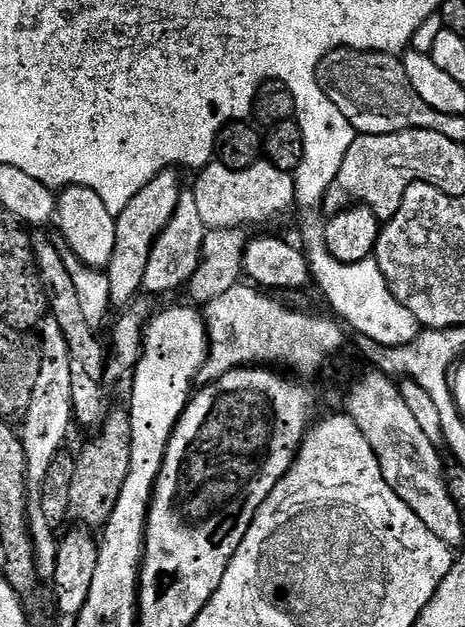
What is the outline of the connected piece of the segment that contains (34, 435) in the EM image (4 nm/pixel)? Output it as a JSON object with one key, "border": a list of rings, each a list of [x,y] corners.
{"border":[[[51,320],[42,326],[42,369],[38,372],[38,381],[34,383],[34,400],[30,400],[30,408],[22,415],[24,427],[19,427],[18,437],[22,448],[26,452],[26,472],[28,473],[28,527],[32,533],[32,547],[36,553],[36,573],[41,579],[51,580],[54,576],[54,564],[58,556],[58,534],[46,524],[46,516],[42,512],[40,503],[40,489],[46,480],[46,472],[50,472],[50,464],[54,464],[54,456],[58,456],[65,449],[64,441],[68,438],[68,429],[74,426],[72,413],[72,393],[70,392],[70,348],[66,348],[66,336],[62,336],[62,328]]]}

